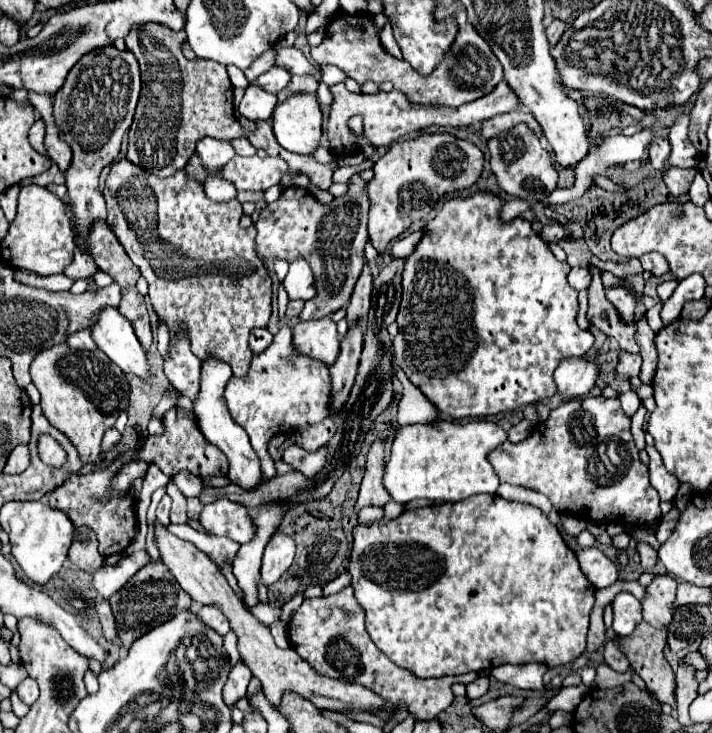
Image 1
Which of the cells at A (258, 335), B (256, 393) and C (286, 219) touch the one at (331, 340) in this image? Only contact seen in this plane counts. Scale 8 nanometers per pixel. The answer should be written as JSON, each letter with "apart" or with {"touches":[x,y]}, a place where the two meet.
{"A":"apart","B":{"touches":[303,354]},"C":{"touches":[313,319]}}

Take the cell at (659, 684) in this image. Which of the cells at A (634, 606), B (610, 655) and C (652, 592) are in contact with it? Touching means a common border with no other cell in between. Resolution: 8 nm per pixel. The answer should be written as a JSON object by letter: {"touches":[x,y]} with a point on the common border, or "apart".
{"A":{"touches":[630,633]},"B":{"touches":[622,652]},"C":{"touches":[655,627]}}

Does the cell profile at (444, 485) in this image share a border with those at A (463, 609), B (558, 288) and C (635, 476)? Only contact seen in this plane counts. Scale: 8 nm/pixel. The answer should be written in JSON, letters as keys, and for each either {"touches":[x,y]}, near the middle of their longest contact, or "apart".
{"A":{"touches":[465,498]},"B":{"touches":[463,420]},"C":{"touches":[490,461]}}

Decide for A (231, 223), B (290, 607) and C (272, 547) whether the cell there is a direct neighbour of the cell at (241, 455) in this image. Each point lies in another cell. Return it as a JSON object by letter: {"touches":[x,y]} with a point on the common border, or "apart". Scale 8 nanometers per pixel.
{"A":{"touches":[220,360]},"B":"apart","C":"apart"}

